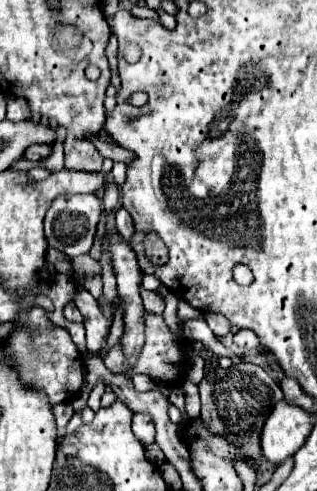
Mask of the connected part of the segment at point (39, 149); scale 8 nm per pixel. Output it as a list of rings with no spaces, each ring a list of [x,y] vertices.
[[[35,144],[35,146],[29,146],[29,148],[25,150],[25,158],[27,158],[27,160],[31,160],[31,162],[39,162],[39,160],[43,160],[43,158],[51,156],[51,152],[53,152],[53,148],[51,148],[51,146]]]

